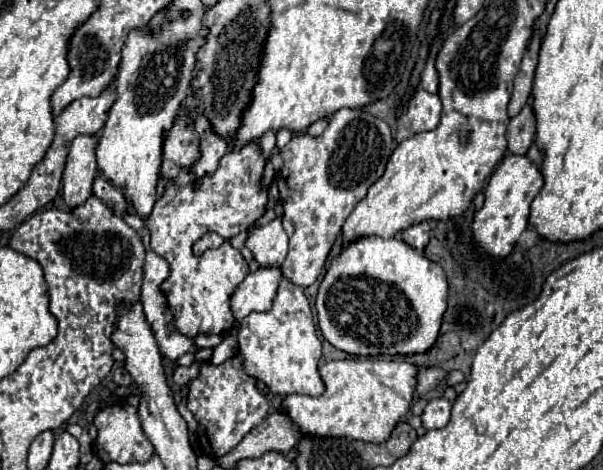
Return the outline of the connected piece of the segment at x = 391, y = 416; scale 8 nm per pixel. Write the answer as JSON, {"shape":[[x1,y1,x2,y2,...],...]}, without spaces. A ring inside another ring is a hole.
{"shape":[[347,357,329,361,319,369,325,383,323,395,289,395,283,401,285,413,301,425,303,435,309,433,319,437,347,437,383,443,389,439,399,419,411,409,419,373,419,367,413,363,383,357]]}

